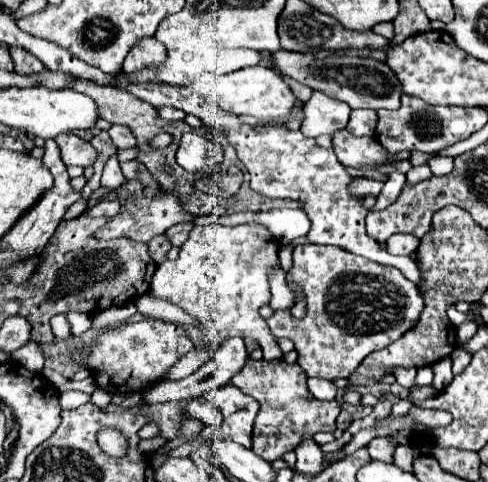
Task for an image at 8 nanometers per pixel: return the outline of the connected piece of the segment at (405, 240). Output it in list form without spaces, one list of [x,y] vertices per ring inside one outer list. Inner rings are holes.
[[[396,234],[392,240],[386,242],[386,250],[394,256],[410,256],[420,246],[420,240],[410,234]]]

